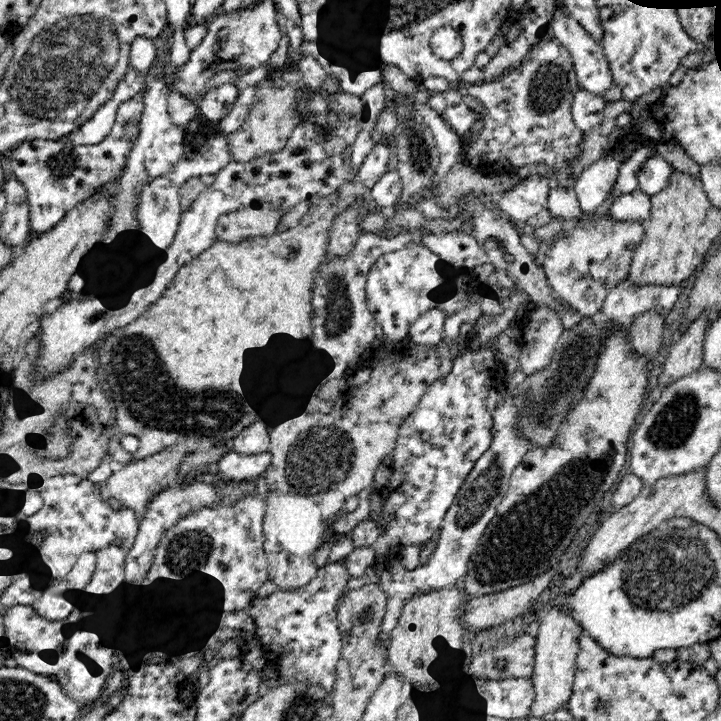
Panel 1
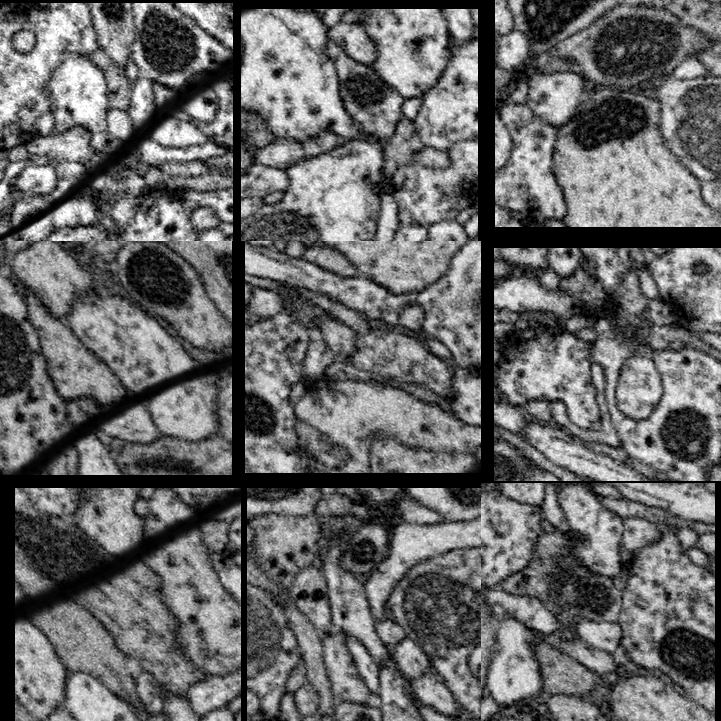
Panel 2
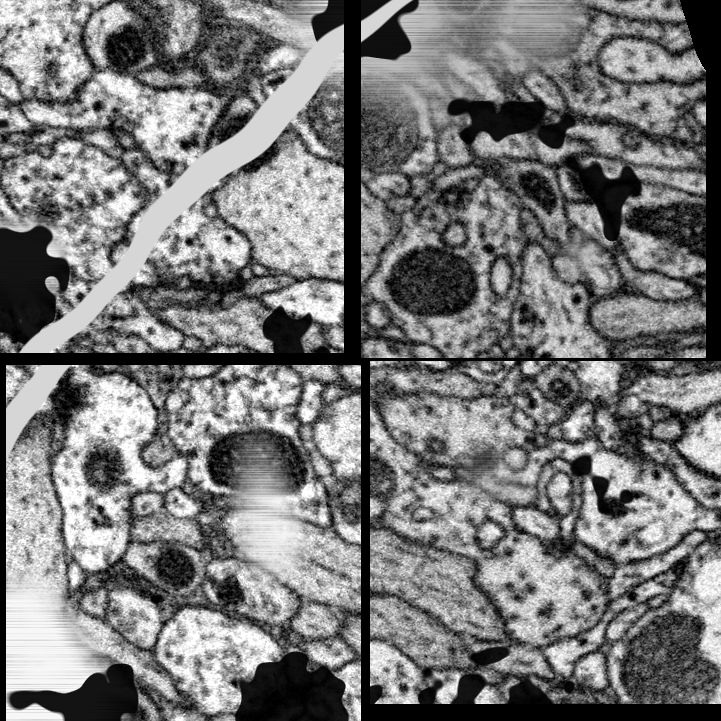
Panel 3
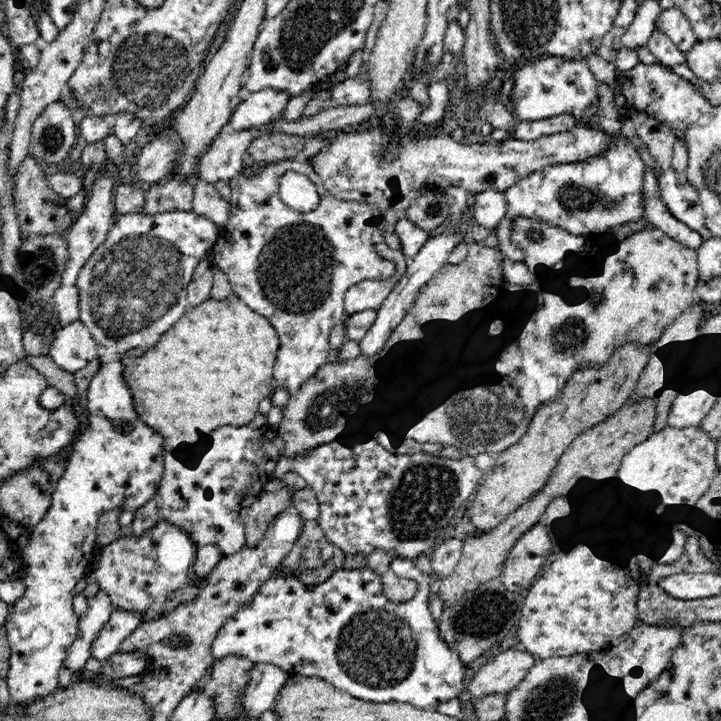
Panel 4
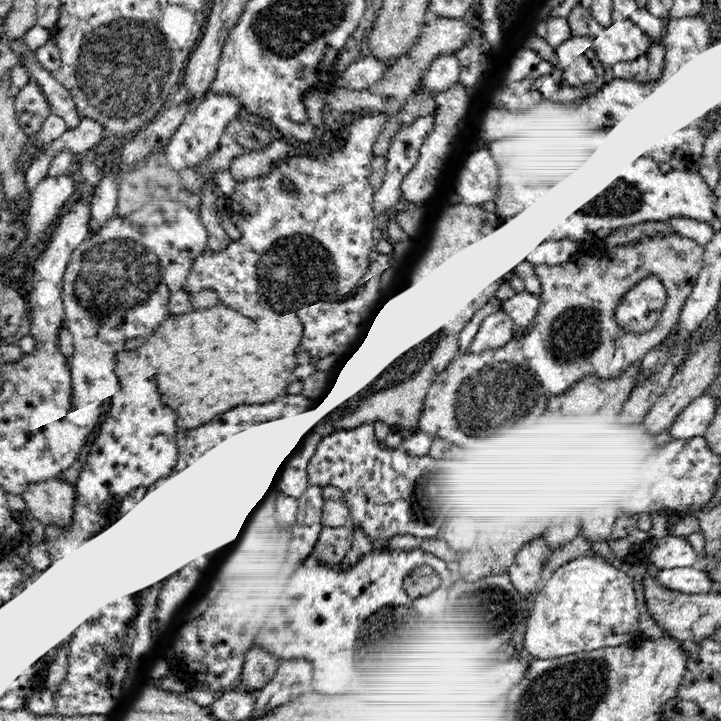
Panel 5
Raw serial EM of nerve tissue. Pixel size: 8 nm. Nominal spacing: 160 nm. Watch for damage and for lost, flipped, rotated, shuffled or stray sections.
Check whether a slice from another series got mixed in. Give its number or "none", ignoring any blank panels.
none

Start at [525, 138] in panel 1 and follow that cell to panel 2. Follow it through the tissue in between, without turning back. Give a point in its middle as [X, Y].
[366, 101]

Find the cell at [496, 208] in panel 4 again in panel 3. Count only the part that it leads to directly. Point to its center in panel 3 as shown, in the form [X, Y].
[578, 427]

